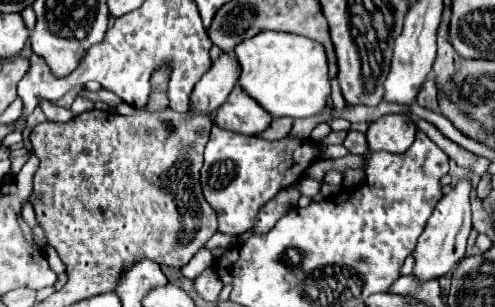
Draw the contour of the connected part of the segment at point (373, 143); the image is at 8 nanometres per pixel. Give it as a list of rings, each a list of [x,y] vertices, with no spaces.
[[[384,115],[378,121],[370,123],[366,139],[370,151],[388,151],[388,153],[404,153],[416,135],[416,125],[410,117]]]

